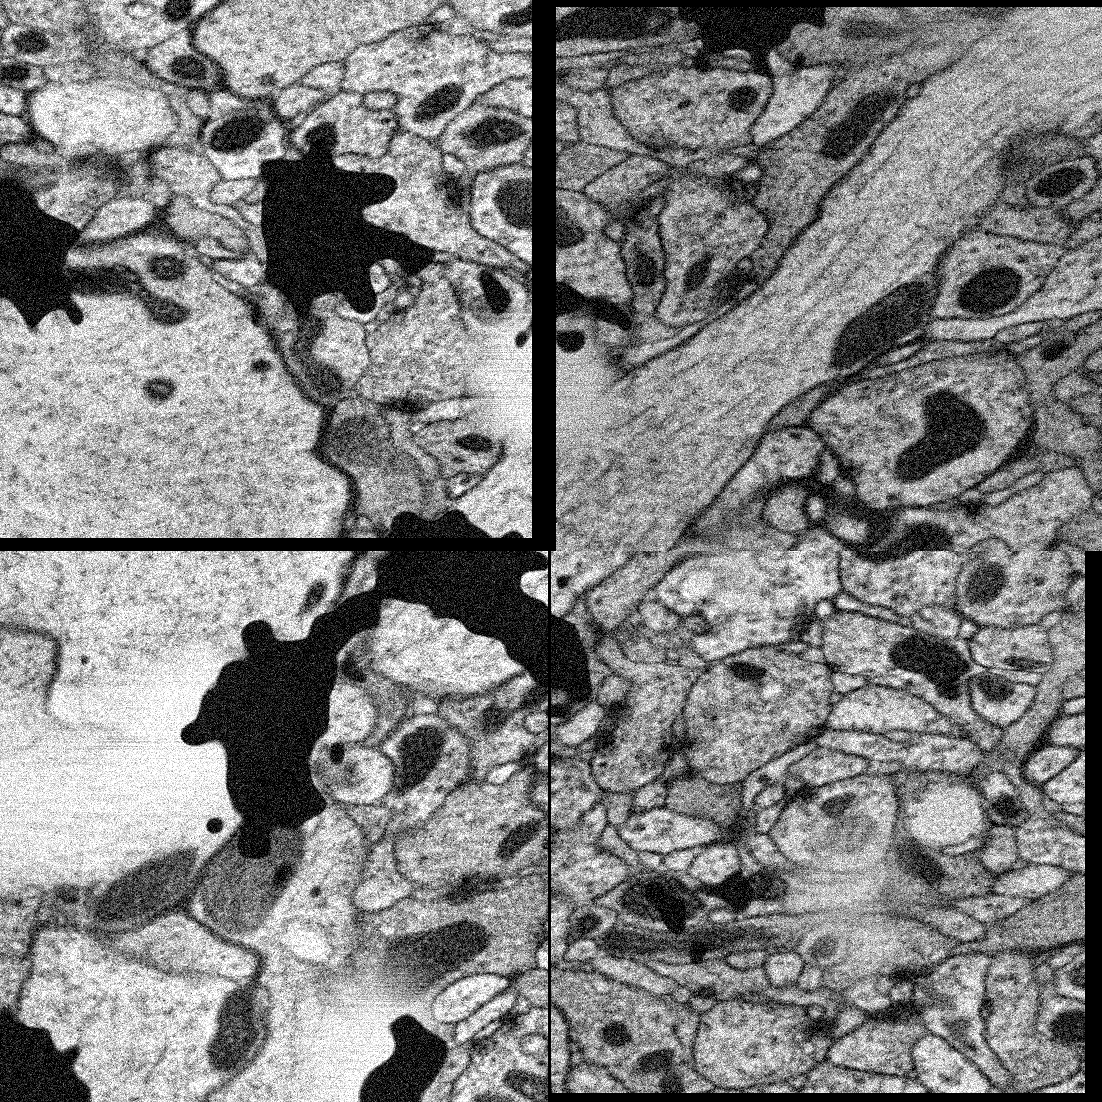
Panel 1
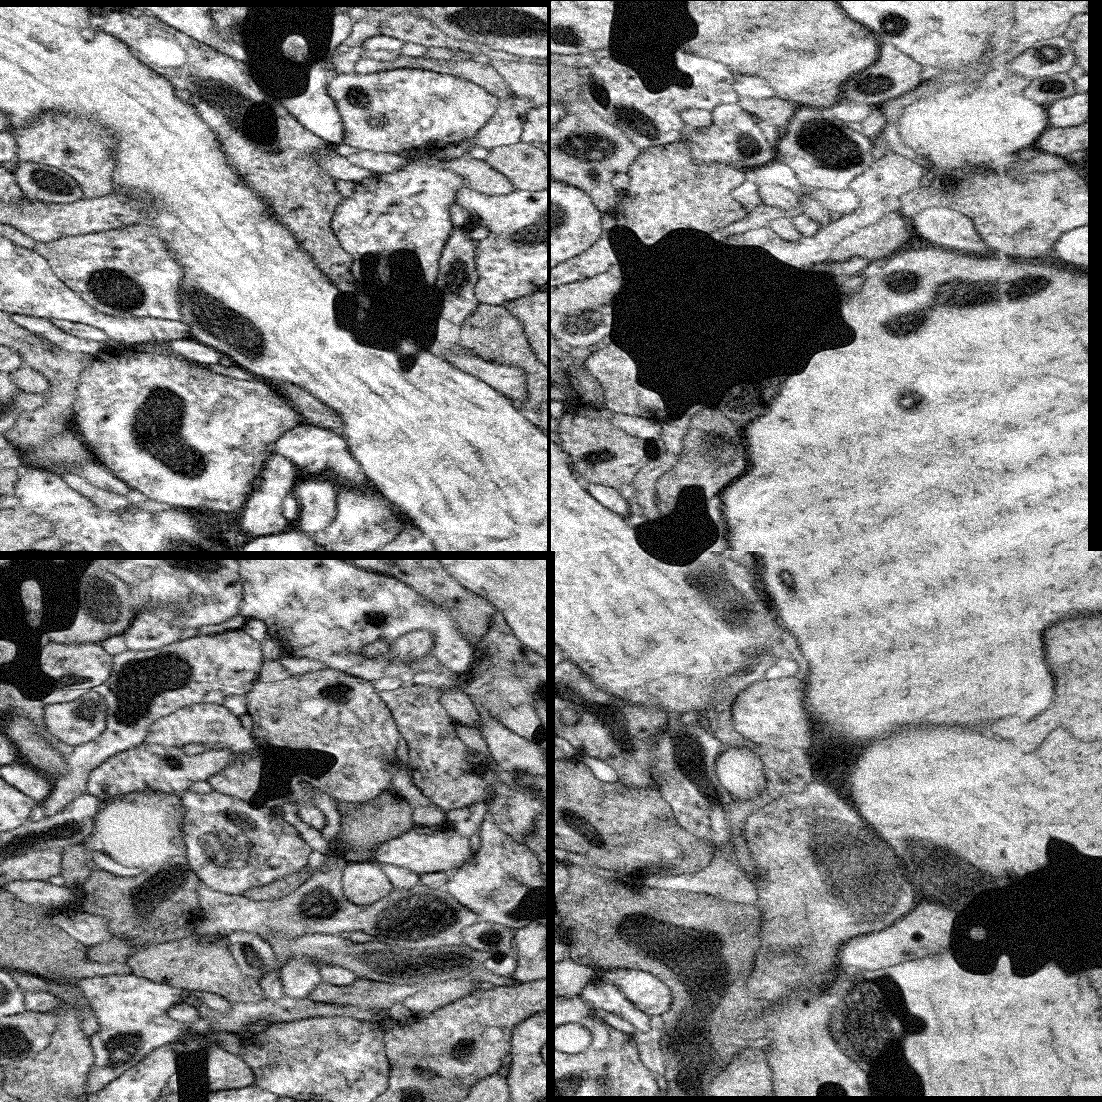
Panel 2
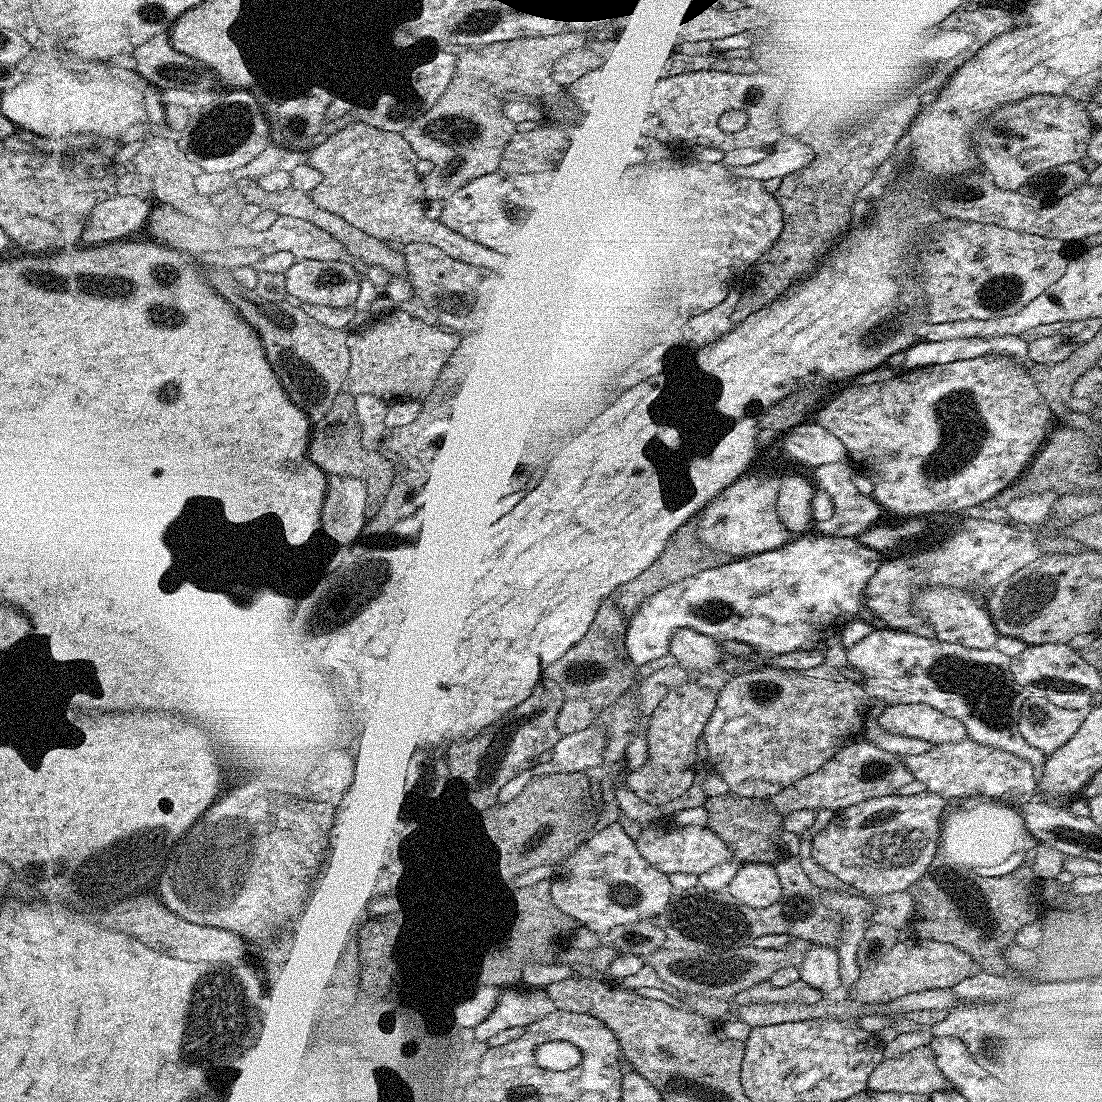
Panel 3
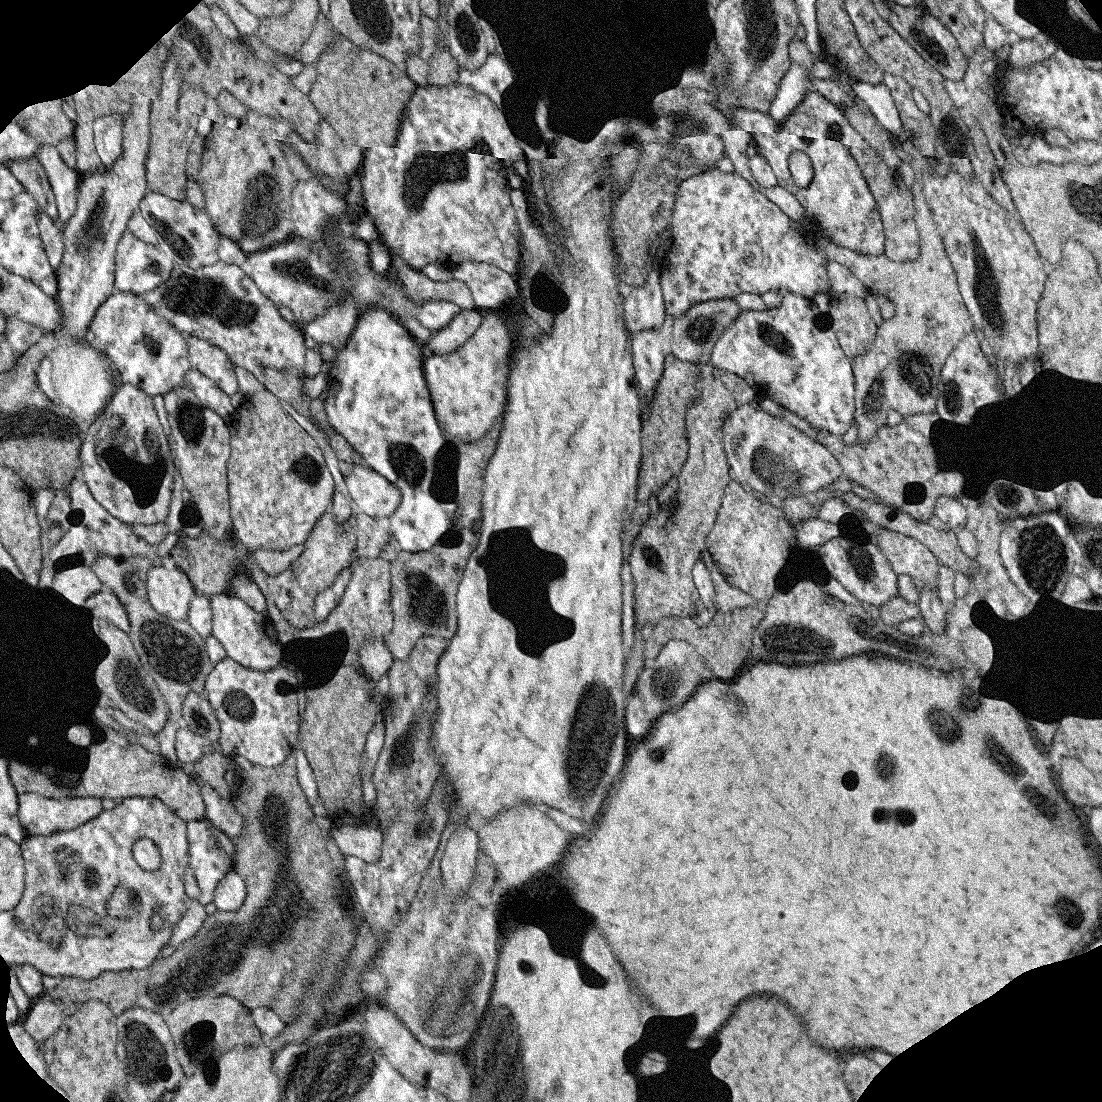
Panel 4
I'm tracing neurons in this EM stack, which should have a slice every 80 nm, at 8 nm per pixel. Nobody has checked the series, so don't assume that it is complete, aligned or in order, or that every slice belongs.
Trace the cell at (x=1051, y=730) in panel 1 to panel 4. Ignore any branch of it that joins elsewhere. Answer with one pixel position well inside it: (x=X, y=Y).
(x=64, y=183)

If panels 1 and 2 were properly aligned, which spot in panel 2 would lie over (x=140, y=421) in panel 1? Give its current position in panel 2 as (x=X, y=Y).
(x=927, y=435)

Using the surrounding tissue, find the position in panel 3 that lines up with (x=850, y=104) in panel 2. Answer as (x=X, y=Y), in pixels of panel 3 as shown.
(x=200, y=90)

